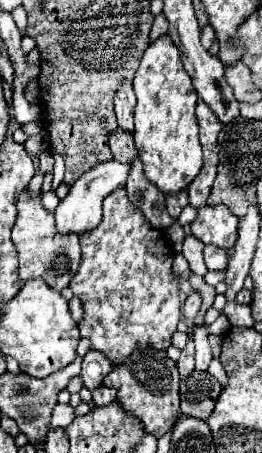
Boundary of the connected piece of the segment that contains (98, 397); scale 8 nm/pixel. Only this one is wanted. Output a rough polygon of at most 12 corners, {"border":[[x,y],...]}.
{"border":[[100,385],[92,391],[96,407],[116,401],[114,387]]}

